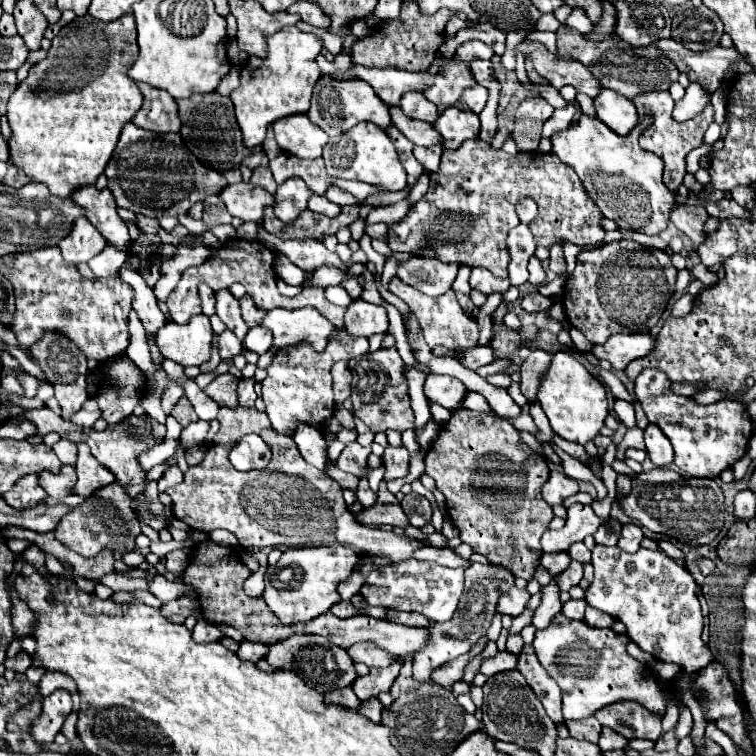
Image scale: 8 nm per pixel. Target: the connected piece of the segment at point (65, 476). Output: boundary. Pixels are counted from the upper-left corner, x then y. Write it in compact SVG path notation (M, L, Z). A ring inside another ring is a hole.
M63 466L61 474L39 474L41 486L45 486L47 494L53 498L65 498L73 494L73 486L77 482L77 474L73 466Z

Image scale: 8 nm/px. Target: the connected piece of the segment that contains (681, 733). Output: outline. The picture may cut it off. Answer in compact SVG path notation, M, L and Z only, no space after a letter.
M683 708L681 710L681 716L679 716L679 722L677 722L677 728L675 728L675 738L681 740L685 736L691 734L691 728L693 728L693 718L689 708Z

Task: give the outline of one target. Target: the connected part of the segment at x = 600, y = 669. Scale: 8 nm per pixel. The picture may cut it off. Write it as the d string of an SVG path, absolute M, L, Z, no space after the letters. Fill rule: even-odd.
M561 612L551 620L551 624L545 630L537 630L535 640L533 640L533 648L535 648L539 664L547 670L547 674L559 684L559 688L563 692L563 716L565 716L565 720L581 720L581 718L593 716L595 710L599 710L601 706L621 702L621 700L633 700L657 716L665 716L665 710L667 710L671 700L675 702L677 708L685 706L681 700L681 690L673 682L671 682L671 688L665 688L653 676L649 666L637 662L635 658L631 658L627 654L627 650L625 650L627 642L629 642L629 638L625 634L615 634L611 628L585 626L585 622L577 622L573 618L567 618Z

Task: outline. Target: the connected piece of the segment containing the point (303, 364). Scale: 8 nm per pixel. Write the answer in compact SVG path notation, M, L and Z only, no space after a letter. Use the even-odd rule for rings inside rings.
M343 330L345 338L333 338L325 352L317 354L315 350L309 350L309 346L297 346L297 350L279 350L277 356L273 358L273 364L267 368L267 378L263 380L263 400L267 404L267 416L273 424L273 430L285 436L293 436L297 424L309 424L323 432L325 440L335 440L335 434L329 432L327 422L331 420L335 412L335 402L333 402L333 390L331 390L331 368L337 360L349 360L355 356L363 356L369 348L369 342L365 338L349 338L349 334Z

